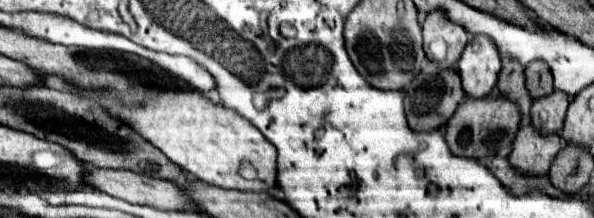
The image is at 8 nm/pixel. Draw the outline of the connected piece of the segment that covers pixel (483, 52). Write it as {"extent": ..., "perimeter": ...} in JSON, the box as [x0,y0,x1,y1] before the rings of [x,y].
{"extent":[457,37,501,97],"perimeter":[[[473,37],[475,43],[479,43],[479,49],[475,51],[469,43],[457,61],[457,71],[461,75],[461,83],[467,97],[487,97],[497,83],[499,71],[501,71],[501,59],[497,55],[497,49],[489,39],[485,37]]]}

